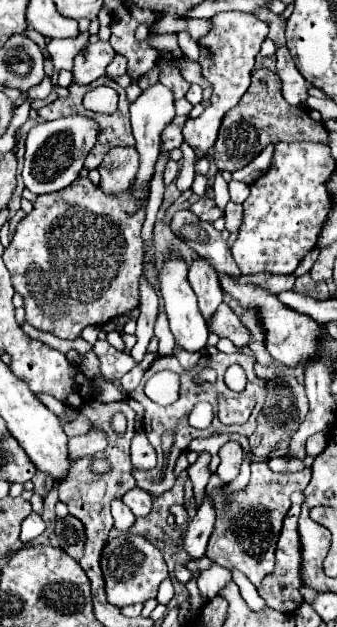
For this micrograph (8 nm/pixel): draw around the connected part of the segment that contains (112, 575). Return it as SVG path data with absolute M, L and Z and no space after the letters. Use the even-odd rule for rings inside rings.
M121 534L117 538L109 538L107 546L103 548L101 570L109 602L121 608L155 598L159 584L167 578L167 564L161 550L137 534Z

